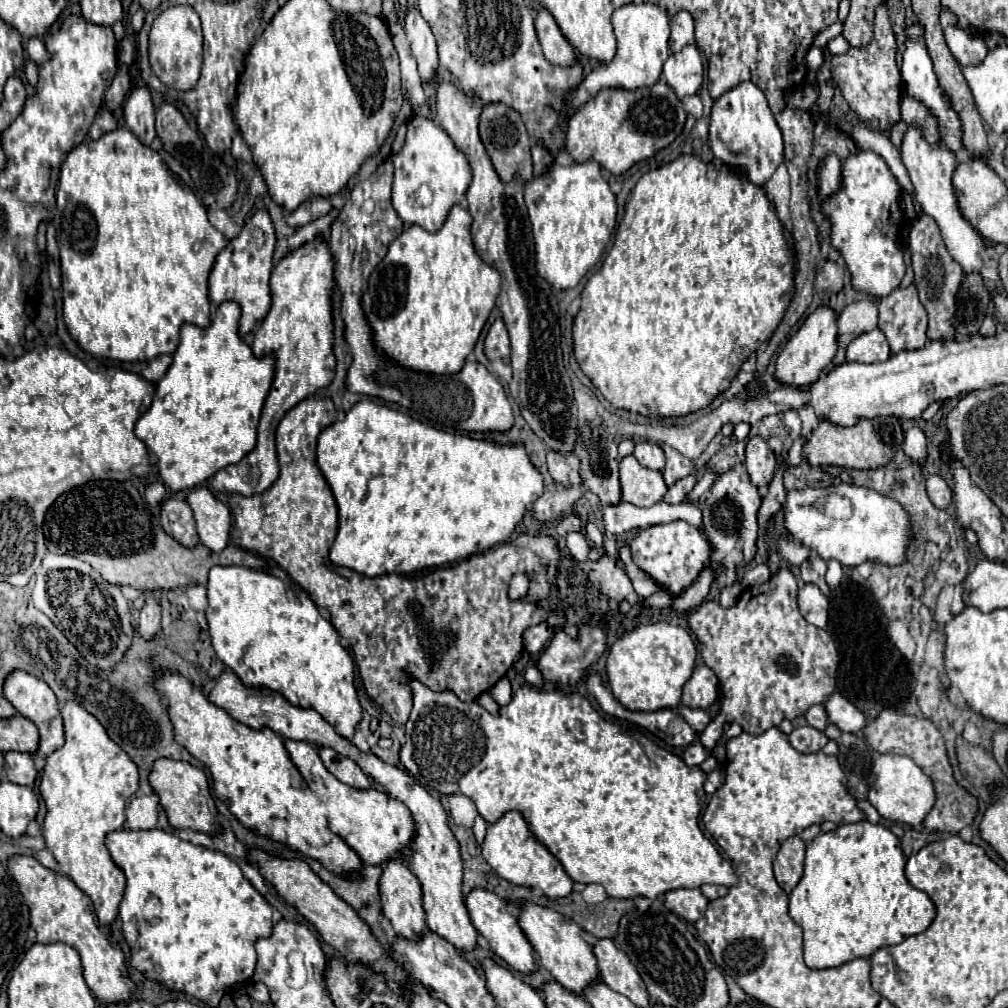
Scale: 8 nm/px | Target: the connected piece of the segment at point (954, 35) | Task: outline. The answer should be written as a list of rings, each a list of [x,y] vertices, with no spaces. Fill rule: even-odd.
[[[942,11],[940,23],[946,35],[946,43],[960,65],[980,65],[980,61],[984,61],[984,53],[988,53],[986,43],[982,39],[970,37],[966,31],[956,27],[954,15],[950,11]]]

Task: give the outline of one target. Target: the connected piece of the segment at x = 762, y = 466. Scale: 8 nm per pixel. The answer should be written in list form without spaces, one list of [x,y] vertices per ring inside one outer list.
[[[760,437],[748,439],[744,467],[756,487],[768,485],[776,471],[776,455],[768,449],[766,441]]]

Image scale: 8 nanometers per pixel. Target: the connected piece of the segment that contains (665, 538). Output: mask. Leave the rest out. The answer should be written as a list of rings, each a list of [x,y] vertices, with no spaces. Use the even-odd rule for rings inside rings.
[[[672,521],[640,531],[632,541],[630,551],[634,563],[672,597],[678,597],[686,587],[690,587],[710,559],[710,543],[696,527],[688,525],[686,521]]]

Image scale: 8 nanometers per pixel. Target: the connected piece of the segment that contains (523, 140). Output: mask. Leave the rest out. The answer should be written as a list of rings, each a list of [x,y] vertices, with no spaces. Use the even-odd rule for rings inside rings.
[[[488,103],[484,105],[482,109],[482,115],[480,115],[480,137],[482,137],[482,143],[486,145],[486,151],[492,159],[492,165],[496,169],[496,173],[500,175],[500,179],[504,183],[512,181],[512,177],[518,173],[518,169],[522,169],[522,157],[526,153],[526,177],[532,177],[532,159],[530,159],[530,137],[528,137],[528,131],[520,119],[520,115],[504,105],[504,103]]]

